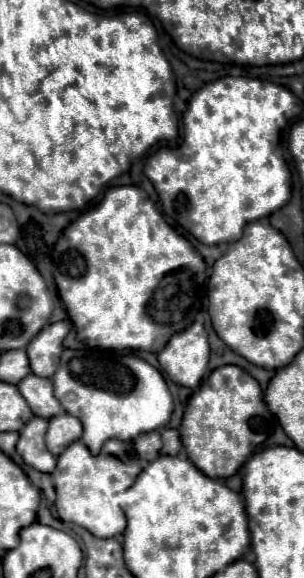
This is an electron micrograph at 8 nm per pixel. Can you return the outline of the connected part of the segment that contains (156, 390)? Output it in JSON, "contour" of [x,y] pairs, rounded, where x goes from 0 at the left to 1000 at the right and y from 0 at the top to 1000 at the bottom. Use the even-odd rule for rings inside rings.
{"contour":[[[214,604],[201,614],[194,638],[174,649],[174,666],[181,666],[181,687],[194,687],[207,708],[240,721],[260,721],[260,728],[273,732],[266,763],[293,773],[306,787],[332,780],[352,760],[378,756],[398,763],[438,763],[464,749],[536,742],[569,711],[569,687],[549,673],[549,663],[503,631],[490,631],[457,618],[405,614],[359,604]]]}

